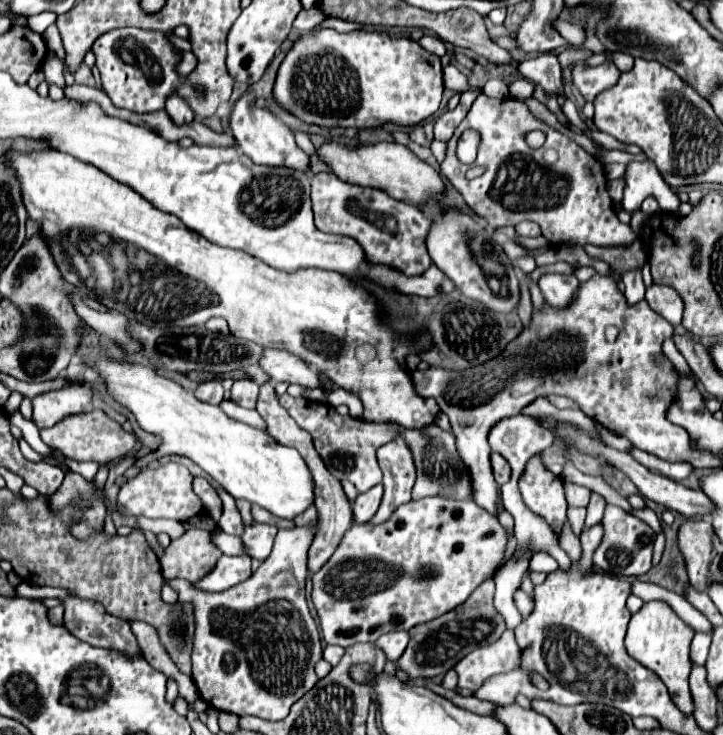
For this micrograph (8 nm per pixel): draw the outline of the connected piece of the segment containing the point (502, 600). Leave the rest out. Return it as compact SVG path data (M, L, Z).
M508 559L508 563L494 577L494 581L496 581L494 605L504 615L508 629L516 629L516 625L520 625L520 621L522 621L522 615L520 615L518 607L514 605L512 595L520 587L520 581L522 581L524 571L528 569L528 563L530 563L530 559L528 561L518 561L518 563Z

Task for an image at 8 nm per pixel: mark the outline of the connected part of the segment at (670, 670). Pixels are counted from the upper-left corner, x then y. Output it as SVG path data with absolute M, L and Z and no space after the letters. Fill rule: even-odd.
M646 601L638 613L632 615L628 633L626 633L626 649L628 653L640 661L644 667L652 669L660 675L664 685L668 687L674 703L682 713L692 713L692 693L688 685L688 673L692 671L690 661L690 643L694 629L684 623L674 609L666 601Z

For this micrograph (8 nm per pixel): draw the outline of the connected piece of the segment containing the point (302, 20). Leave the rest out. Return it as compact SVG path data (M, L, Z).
M316 5L316 7L312 7L312 9L302 9L302 13L296 17L296 21L294 21L294 29L298 29L300 33L304 33L304 31L310 31L312 27L316 27L316 25L320 25L322 21L326 21L328 19L328 13L320 7L320 5Z

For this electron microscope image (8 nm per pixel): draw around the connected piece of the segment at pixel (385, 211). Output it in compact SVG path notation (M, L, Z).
M330 169L314 175L312 205L316 227L324 233L354 237L362 245L368 261L398 267L406 275L418 275L430 265L424 241L428 237L428 229L432 229L432 221L420 207L396 201L380 189L340 181L340 177L336 177Z

